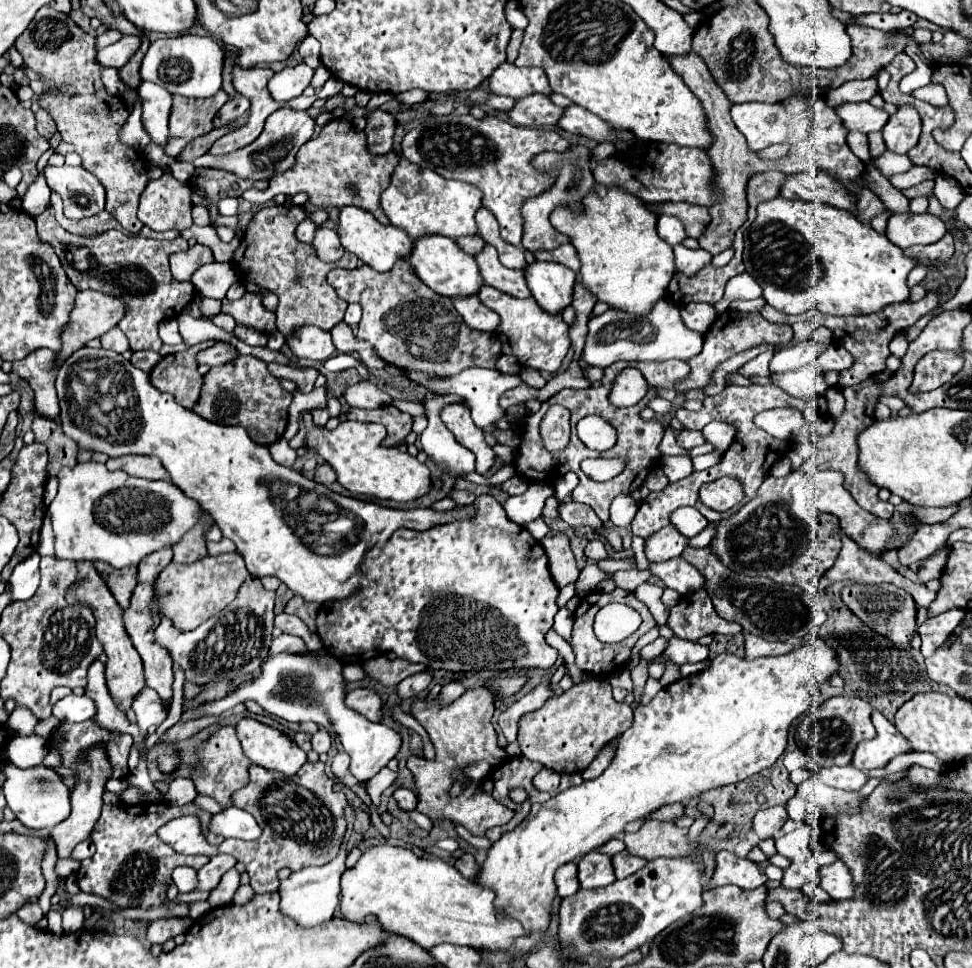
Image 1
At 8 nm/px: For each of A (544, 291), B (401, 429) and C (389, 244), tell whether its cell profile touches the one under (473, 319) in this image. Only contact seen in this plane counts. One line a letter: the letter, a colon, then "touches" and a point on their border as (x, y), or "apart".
A: apart
B: apart
C: apart

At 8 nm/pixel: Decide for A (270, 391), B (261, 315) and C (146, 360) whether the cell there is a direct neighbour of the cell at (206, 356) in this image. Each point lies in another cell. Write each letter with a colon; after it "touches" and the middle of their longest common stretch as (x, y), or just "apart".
A: touches (225, 364)
B: apart
C: apart

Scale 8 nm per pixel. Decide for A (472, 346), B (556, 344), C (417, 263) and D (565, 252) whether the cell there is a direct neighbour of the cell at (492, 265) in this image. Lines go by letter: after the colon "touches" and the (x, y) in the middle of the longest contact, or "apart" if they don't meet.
A: apart
B: touches (506, 292)
C: touches (479, 270)
D: apart

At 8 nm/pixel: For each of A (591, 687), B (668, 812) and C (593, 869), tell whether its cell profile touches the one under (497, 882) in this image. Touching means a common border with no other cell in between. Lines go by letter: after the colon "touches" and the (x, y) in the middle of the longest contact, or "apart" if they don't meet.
A: touches (631, 724)
B: touches (664, 805)
C: touches (586, 852)

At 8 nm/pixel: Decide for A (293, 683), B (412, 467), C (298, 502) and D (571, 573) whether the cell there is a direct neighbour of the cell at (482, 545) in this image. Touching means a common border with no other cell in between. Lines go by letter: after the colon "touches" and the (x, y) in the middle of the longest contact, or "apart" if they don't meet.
A: touches (334, 656)
B: apart
C: touches (388, 539)
D: touches (548, 566)

